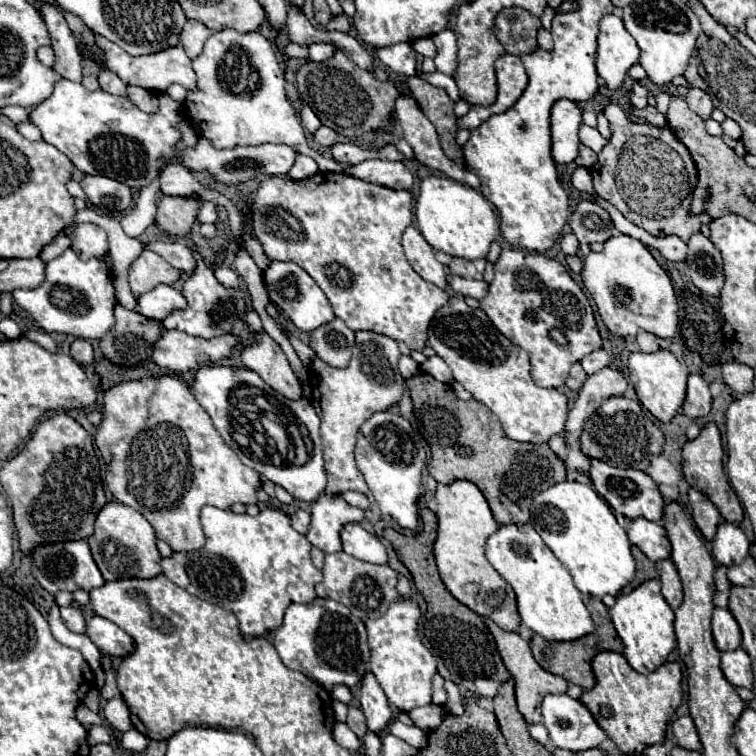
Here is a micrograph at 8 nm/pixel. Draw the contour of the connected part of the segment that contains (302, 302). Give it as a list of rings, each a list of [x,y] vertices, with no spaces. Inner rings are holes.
[[[270,262],[270,266],[264,270],[264,284],[270,300],[286,314],[286,318],[302,332],[312,332],[330,320],[334,320],[334,310],[324,296],[324,292],[318,288],[318,284],[310,278],[308,272],[304,272],[294,262]]]

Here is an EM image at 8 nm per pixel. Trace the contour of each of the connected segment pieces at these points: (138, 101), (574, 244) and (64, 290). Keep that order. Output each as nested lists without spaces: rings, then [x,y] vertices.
[[[126,86],[128,90],[128,98],[138,106],[142,108],[144,112],[156,112],[158,110],[158,96],[146,88],[140,88],[140,86]]]
[[[566,234],[560,244],[562,244],[562,252],[564,252],[566,256],[578,252],[578,238],[576,238],[574,234]]]
[[[68,248],[46,264],[46,280],[34,290],[14,290],[14,300],[46,332],[72,334],[84,340],[100,340],[114,326],[114,306],[118,304],[112,284],[112,272],[98,258],[82,260],[80,252]]]

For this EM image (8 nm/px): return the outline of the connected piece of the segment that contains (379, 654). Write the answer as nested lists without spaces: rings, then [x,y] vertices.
[[[398,598],[388,606],[388,612],[380,618],[368,618],[368,646],[370,646],[370,670],[388,696],[388,702],[402,712],[410,712],[416,706],[432,702],[432,676],[436,674],[436,660],[432,652],[422,644],[418,636],[420,608],[410,598]]]

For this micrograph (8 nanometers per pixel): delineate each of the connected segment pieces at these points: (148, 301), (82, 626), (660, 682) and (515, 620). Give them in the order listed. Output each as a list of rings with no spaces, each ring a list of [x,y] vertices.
[[[158,284],[152,292],[142,294],[138,298],[138,312],[144,314],[146,318],[152,320],[164,320],[170,316],[174,310],[184,310],[186,308],[186,298],[182,296],[180,290],[168,284]]]
[[[68,606],[68,608],[60,608],[60,614],[62,614],[62,620],[66,624],[68,630],[72,632],[84,632],[86,630],[86,620],[82,616],[82,610],[78,606]]]
[[[600,652],[592,660],[596,686],[580,696],[598,726],[622,752],[642,752],[652,744],[662,744],[666,726],[682,702],[682,672],[678,662],[666,662],[656,672],[644,676],[632,670],[618,652]]]
[[[454,480],[452,484],[438,484],[438,536],[434,542],[434,556],[442,576],[442,582],[464,606],[476,614],[494,620],[502,630],[514,632],[520,626],[520,616],[516,608],[516,594],[510,584],[492,568],[486,560],[484,546],[486,540],[500,528],[494,520],[492,510],[484,494],[468,480]]]

